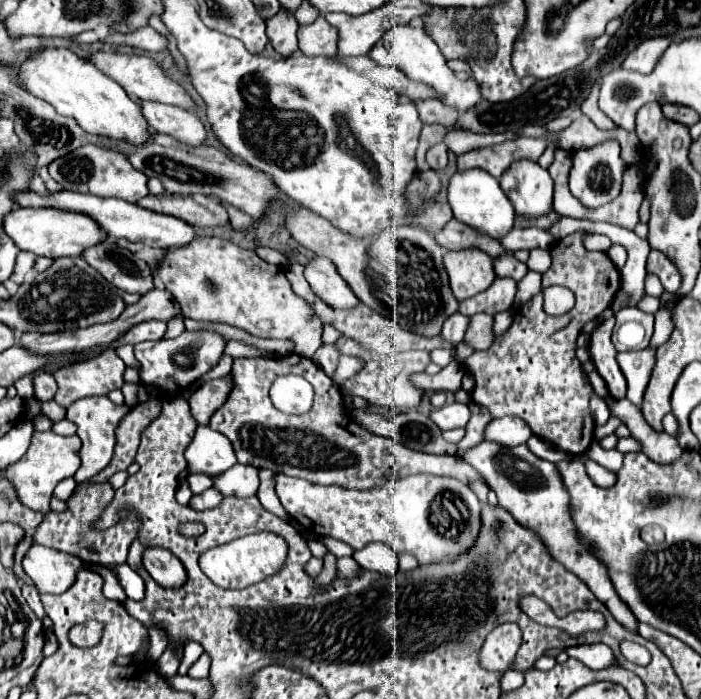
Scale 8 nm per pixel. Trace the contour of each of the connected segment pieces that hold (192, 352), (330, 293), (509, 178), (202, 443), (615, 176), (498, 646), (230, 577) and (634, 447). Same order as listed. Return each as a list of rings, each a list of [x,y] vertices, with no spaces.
[[[183,331],[173,341],[143,341],[135,345],[135,357],[141,363],[141,383],[157,387],[159,397],[175,395],[189,387],[193,381],[201,379],[207,371],[211,371],[223,351],[227,347],[227,339],[217,331]]]
[[[313,257],[305,265],[305,279],[309,281],[313,293],[335,309],[349,309],[359,303],[351,287],[337,273],[331,259]]]
[[[521,159],[509,165],[501,177],[501,189],[525,217],[539,217],[553,209],[553,179],[535,161]]]
[[[197,427],[191,445],[185,451],[189,473],[219,475],[237,463],[229,439],[211,427]]]
[[[607,141],[591,149],[580,149],[571,153],[571,173],[569,173],[569,191],[583,205],[605,205],[613,201],[621,193],[623,173],[627,171],[627,163],[619,155],[619,143]]]
[[[503,623],[493,629],[481,651],[483,667],[487,671],[507,671],[519,649],[519,639],[521,629],[515,623]]]
[[[255,533],[205,551],[199,557],[199,566],[215,585],[224,589],[243,589],[279,571],[285,559],[287,543],[283,537],[273,533]]]
[[[621,437],[617,441],[617,451],[621,453],[631,453],[631,451],[641,451],[641,445],[633,437]]]

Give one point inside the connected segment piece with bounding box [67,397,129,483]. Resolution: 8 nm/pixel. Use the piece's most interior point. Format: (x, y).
(96, 418)

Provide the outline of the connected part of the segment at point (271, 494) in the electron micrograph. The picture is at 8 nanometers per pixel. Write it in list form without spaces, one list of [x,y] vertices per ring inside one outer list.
[[[259,469],[260,485],[257,497],[267,511],[284,520],[289,520],[290,516],[285,509],[283,509],[283,506],[275,493],[273,475],[274,472],[269,469]]]

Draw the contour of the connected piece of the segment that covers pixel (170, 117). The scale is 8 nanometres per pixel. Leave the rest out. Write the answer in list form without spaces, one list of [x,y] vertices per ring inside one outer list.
[[[139,99],[137,103],[141,105],[141,113],[145,115],[147,123],[155,131],[171,135],[191,147],[205,145],[205,127],[197,115],[165,103],[149,103],[143,99]]]

